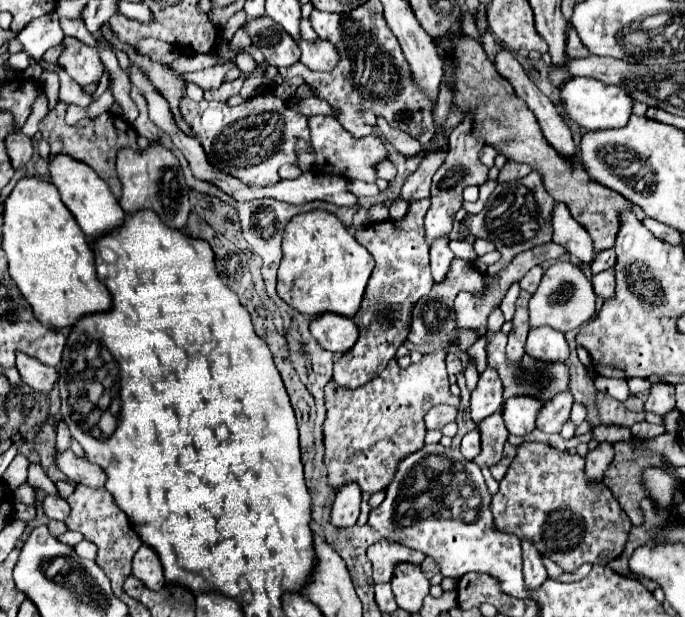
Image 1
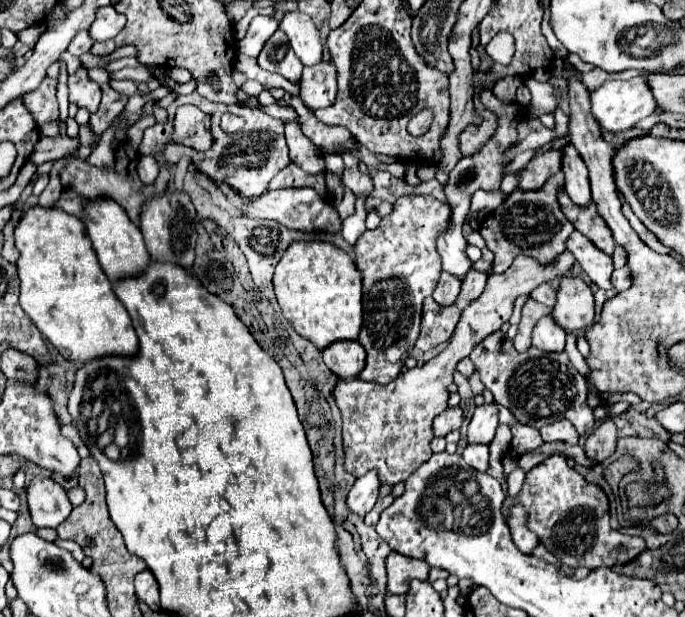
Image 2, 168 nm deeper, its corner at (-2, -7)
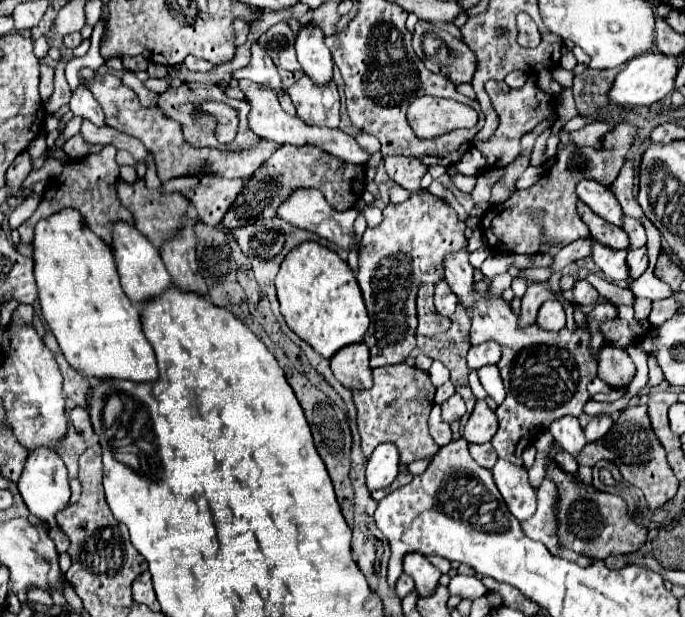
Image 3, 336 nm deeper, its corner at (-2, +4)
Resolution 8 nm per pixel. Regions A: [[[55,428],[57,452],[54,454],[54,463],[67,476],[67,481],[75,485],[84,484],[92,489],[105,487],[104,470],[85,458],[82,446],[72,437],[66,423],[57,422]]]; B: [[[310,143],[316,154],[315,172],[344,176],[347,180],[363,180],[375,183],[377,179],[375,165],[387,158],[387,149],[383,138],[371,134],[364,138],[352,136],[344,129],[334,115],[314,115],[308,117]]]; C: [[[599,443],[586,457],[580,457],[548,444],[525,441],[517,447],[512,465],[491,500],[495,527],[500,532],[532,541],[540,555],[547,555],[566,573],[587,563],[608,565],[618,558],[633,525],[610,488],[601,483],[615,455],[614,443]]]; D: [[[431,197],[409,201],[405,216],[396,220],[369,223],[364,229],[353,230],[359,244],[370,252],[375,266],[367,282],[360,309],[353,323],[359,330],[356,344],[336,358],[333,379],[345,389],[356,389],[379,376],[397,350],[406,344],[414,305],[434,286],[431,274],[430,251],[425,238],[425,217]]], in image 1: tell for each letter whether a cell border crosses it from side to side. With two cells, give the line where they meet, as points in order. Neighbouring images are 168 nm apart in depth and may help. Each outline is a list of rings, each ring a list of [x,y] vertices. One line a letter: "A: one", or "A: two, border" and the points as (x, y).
A: two, border (57, 451), (68, 449), (80, 456), (83, 454)
B: one
C: two, border (585, 457), (584, 474), (589, 479), (600, 483)
D: one

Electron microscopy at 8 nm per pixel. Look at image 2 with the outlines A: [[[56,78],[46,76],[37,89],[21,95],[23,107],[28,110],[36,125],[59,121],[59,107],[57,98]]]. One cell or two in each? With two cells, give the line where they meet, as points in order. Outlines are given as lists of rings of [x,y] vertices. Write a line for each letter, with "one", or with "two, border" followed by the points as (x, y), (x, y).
A: one

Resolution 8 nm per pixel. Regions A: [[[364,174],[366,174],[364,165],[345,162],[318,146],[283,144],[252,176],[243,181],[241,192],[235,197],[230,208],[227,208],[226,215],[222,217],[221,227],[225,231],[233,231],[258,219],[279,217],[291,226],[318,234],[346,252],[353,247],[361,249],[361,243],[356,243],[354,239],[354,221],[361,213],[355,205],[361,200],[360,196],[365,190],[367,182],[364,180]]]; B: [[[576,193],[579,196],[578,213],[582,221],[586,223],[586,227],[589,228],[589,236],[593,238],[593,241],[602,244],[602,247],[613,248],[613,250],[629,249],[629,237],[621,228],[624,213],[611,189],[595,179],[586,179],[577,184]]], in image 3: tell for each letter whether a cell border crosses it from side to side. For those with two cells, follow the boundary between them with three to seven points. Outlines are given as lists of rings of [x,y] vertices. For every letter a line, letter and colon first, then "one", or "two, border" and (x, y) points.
A: two, border (354, 208), (340, 211), (335, 209), (316, 188), (300, 188), (277, 208), (277, 216)
B: two, border (579, 201), (585, 203), (595, 213), (615, 226), (620, 227)

